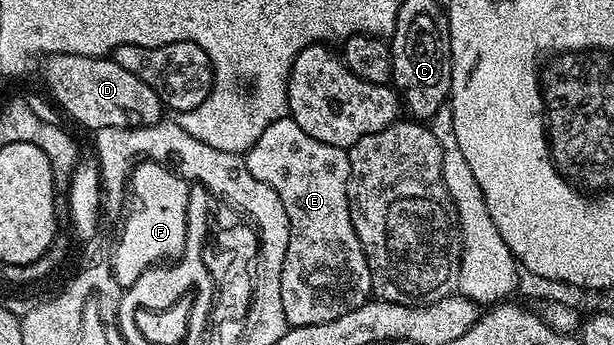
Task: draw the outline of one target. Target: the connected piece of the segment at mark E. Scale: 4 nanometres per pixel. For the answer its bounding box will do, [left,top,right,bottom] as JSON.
[244,116,371,327]

